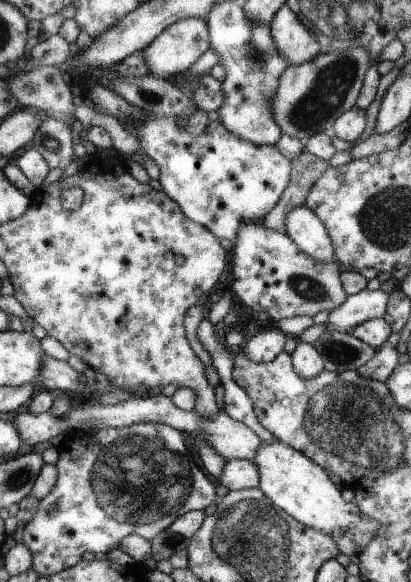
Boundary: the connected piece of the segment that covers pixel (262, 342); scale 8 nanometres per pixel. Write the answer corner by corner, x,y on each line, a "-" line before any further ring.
270,323
264,331
257,332
251,340
239,348
248,359
256,363
271,362
278,354
283,352
283,347
289,337

